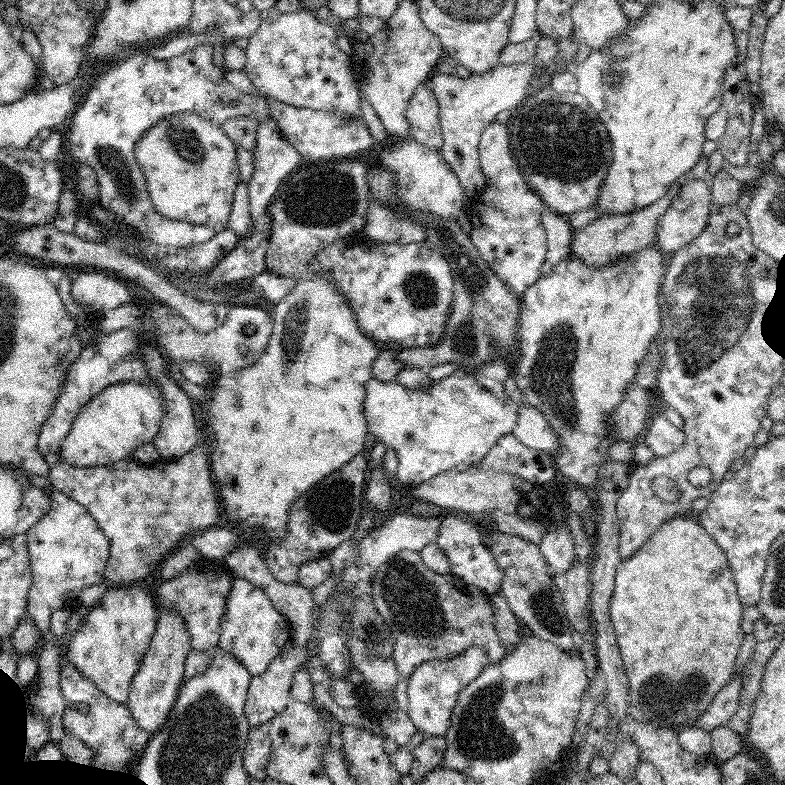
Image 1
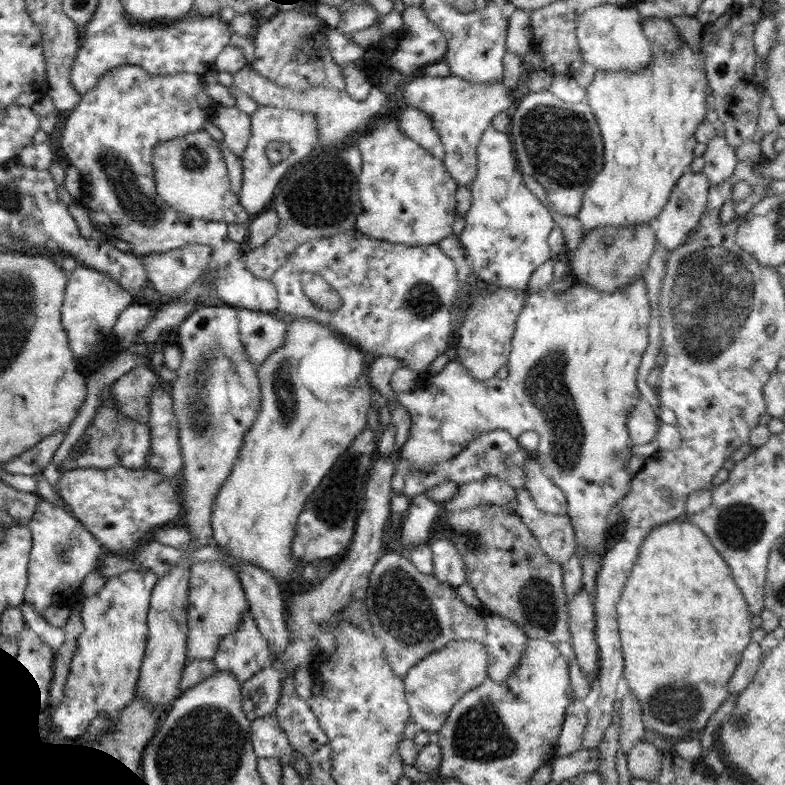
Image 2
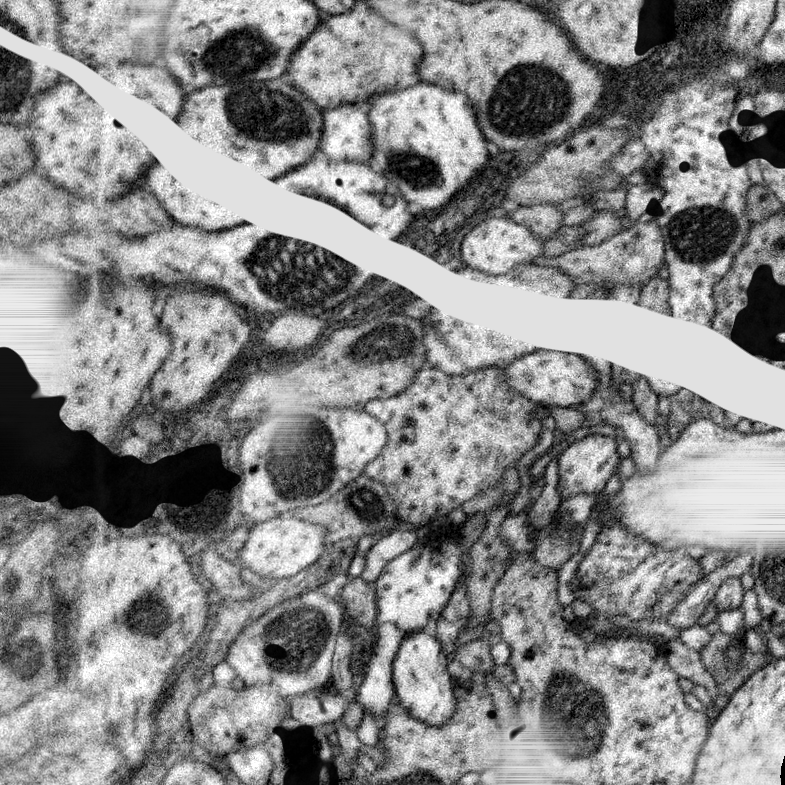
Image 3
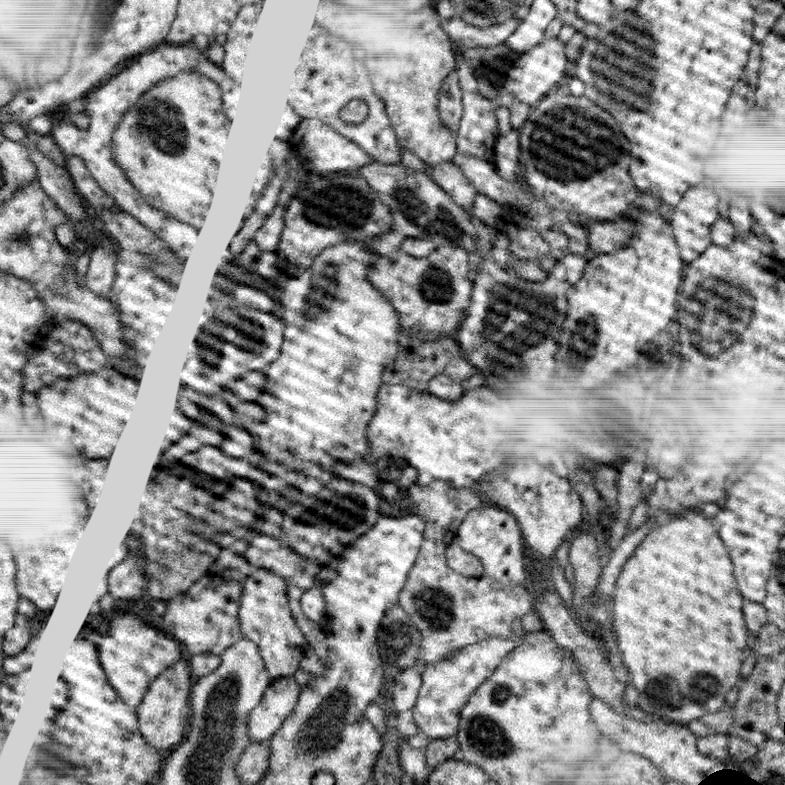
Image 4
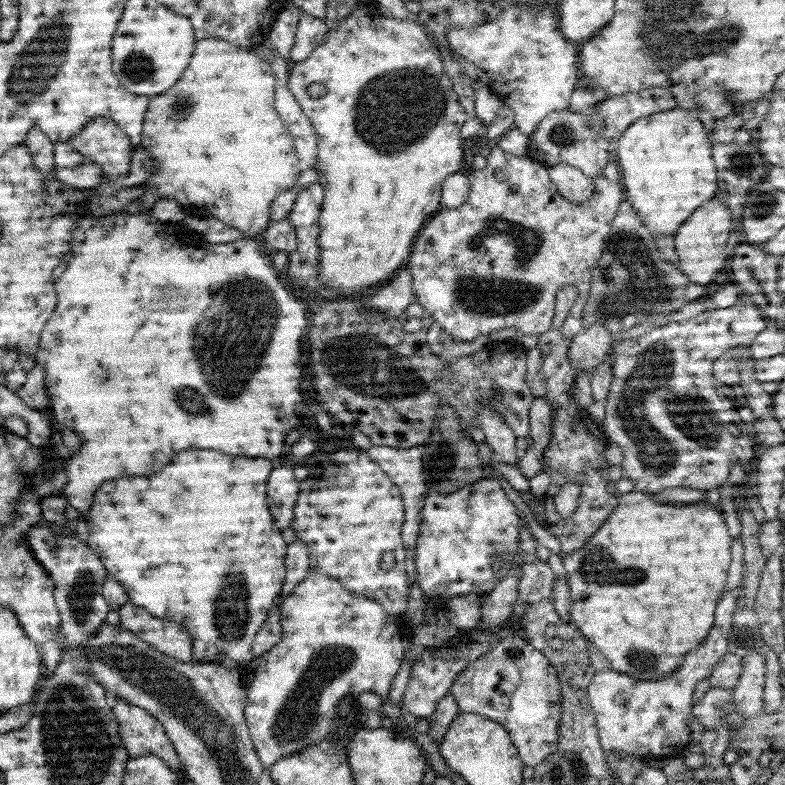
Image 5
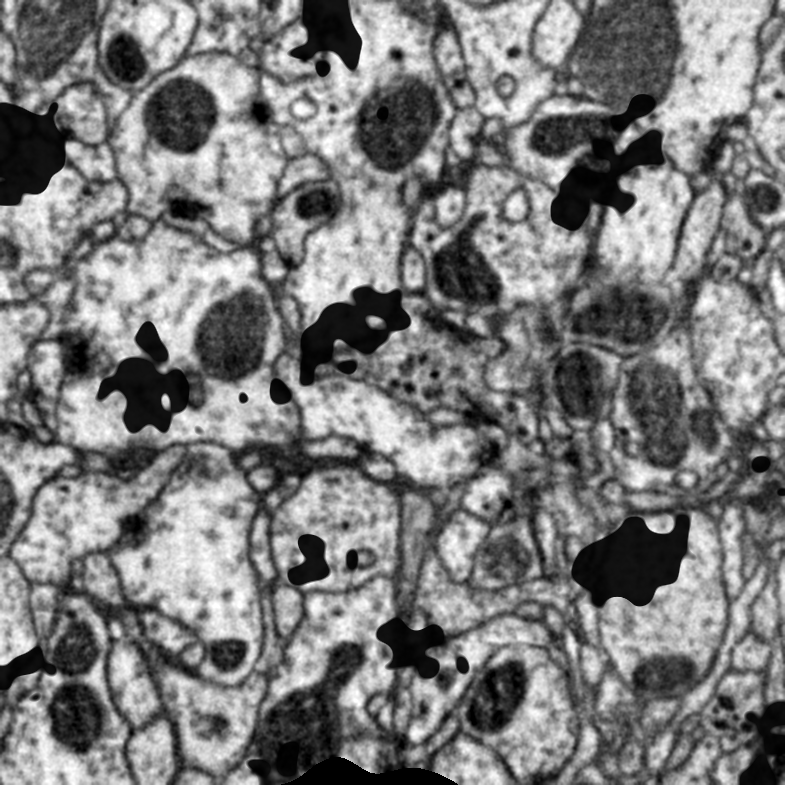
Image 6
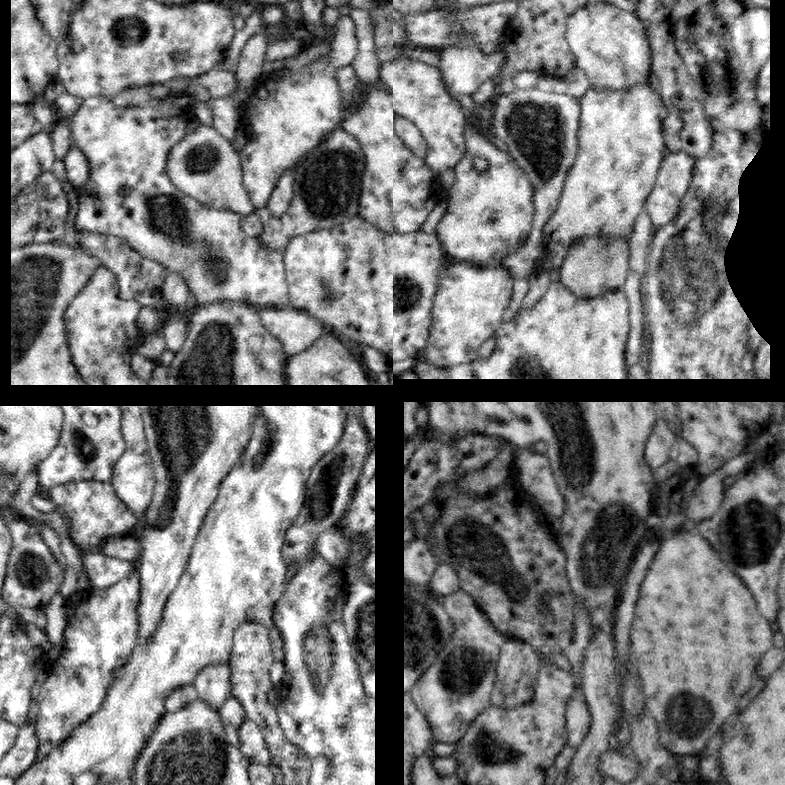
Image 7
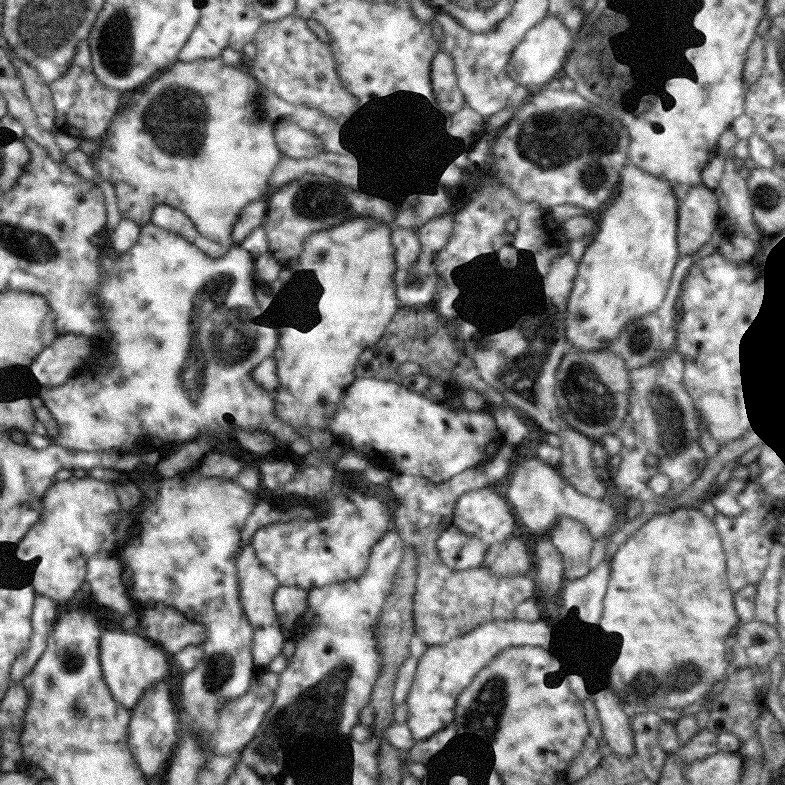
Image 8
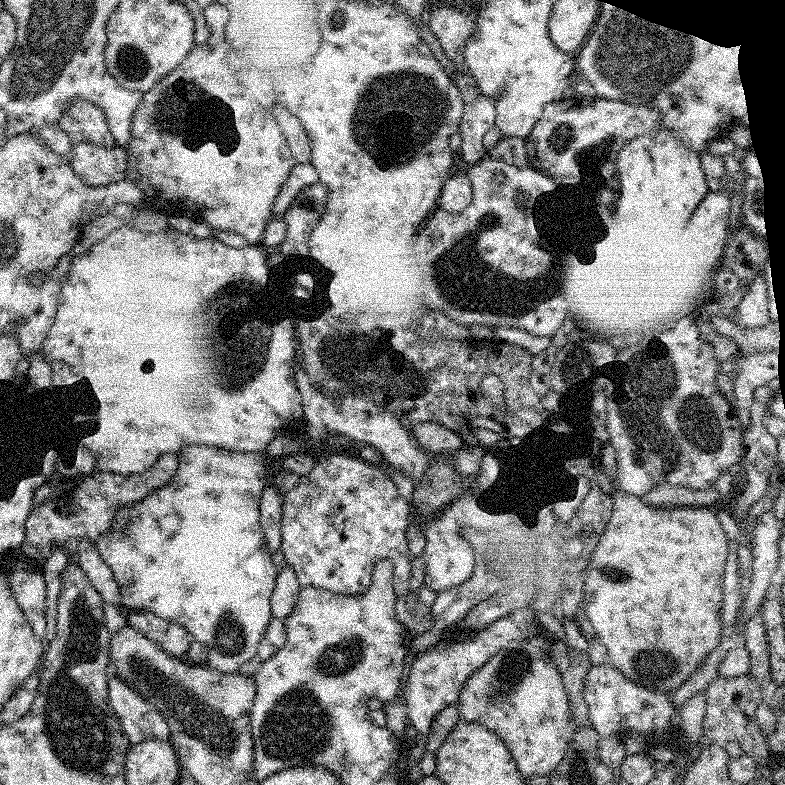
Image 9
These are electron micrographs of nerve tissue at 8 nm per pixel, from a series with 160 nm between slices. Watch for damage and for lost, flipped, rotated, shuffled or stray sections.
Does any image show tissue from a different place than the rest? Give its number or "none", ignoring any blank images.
3

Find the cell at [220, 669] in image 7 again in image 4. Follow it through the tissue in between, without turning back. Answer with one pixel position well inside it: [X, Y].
[264, 616]

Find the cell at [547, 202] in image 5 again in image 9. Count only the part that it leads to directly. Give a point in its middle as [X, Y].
[499, 263]

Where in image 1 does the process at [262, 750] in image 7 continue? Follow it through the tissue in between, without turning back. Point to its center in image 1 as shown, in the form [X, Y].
[256, 757]

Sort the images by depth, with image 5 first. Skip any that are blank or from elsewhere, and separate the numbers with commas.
5, 9, 6, 8, 4, 1, 2, 7

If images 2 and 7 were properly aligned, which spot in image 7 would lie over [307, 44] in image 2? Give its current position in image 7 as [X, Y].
[317, 36]

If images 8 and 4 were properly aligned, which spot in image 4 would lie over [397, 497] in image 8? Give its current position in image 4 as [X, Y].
[414, 503]

